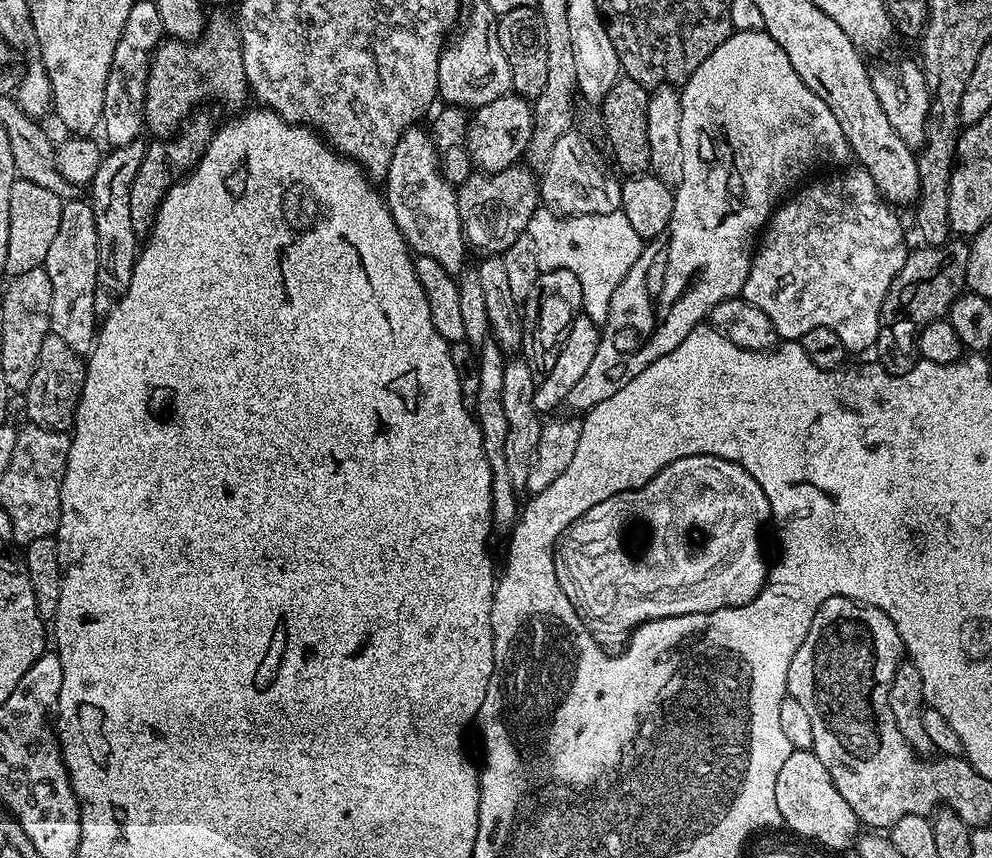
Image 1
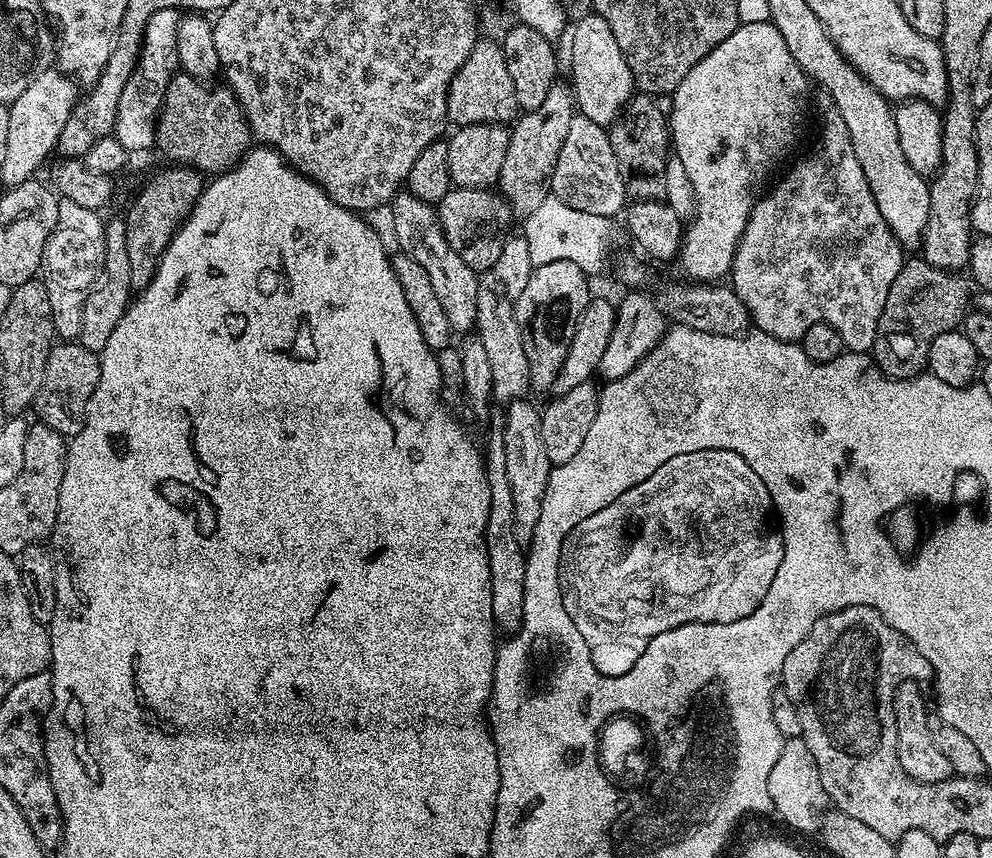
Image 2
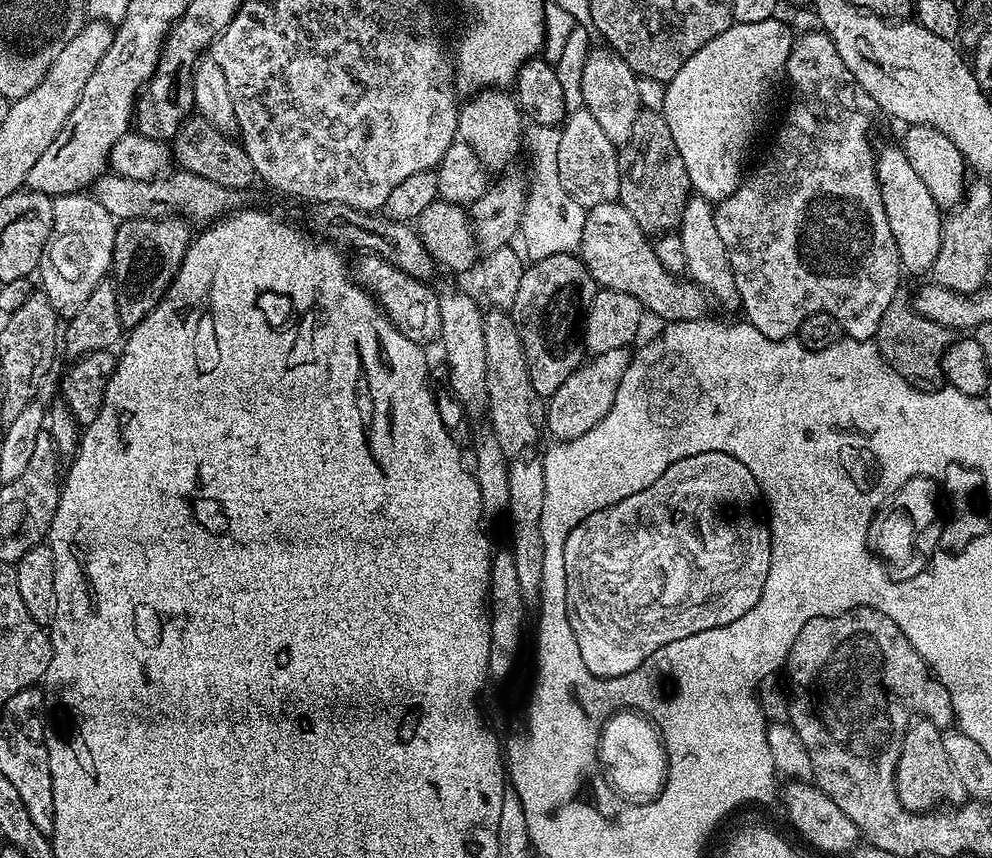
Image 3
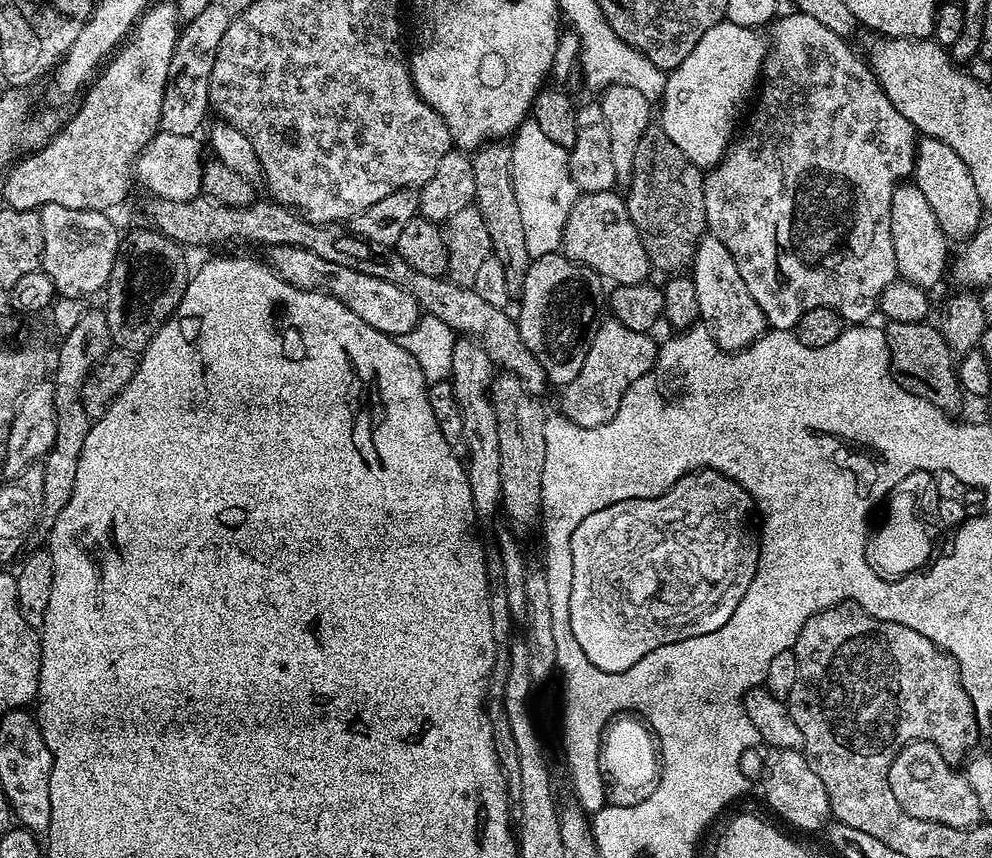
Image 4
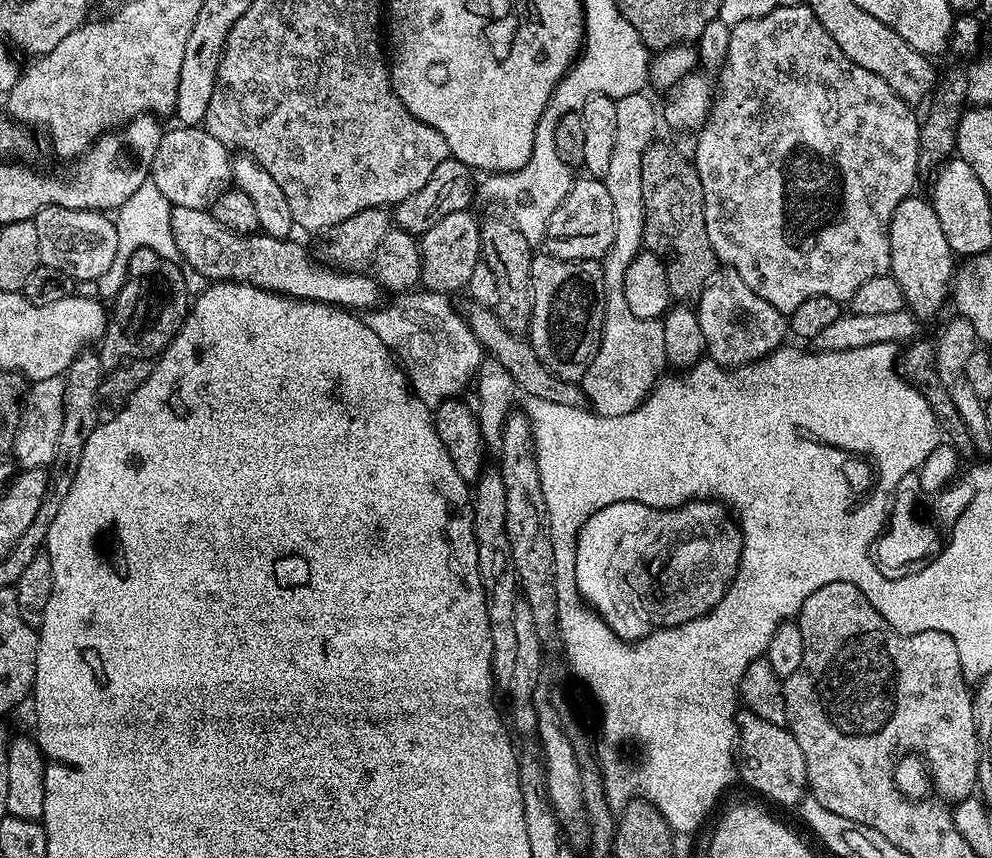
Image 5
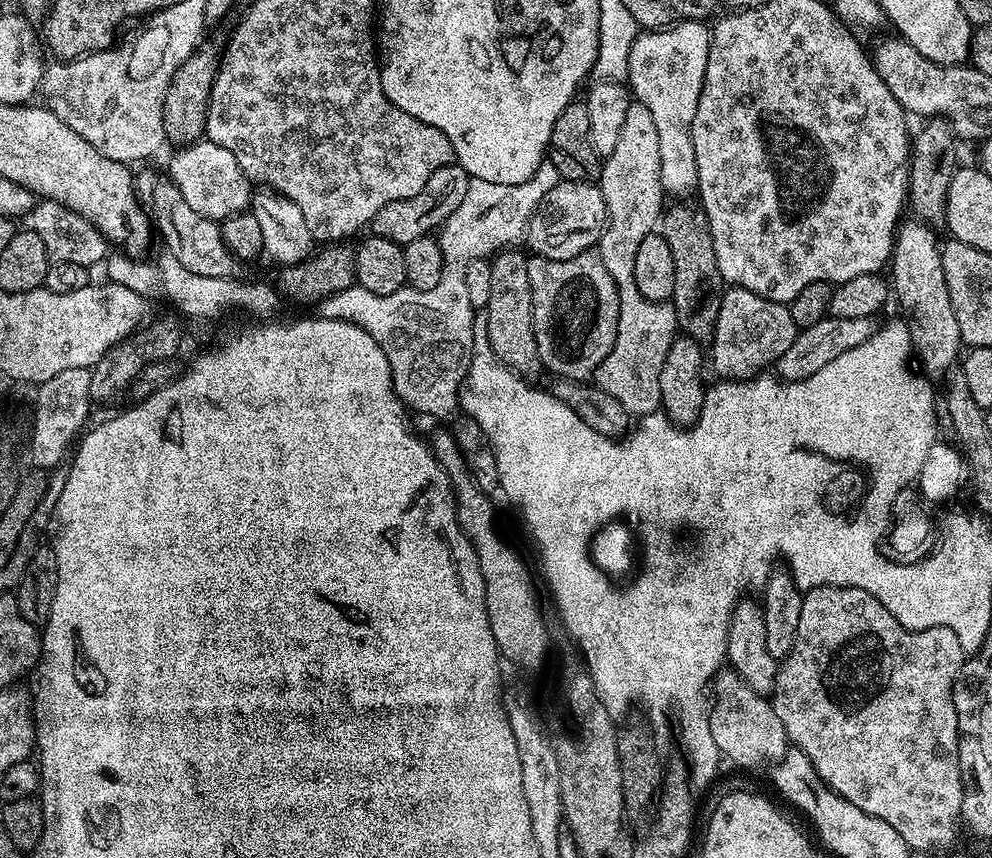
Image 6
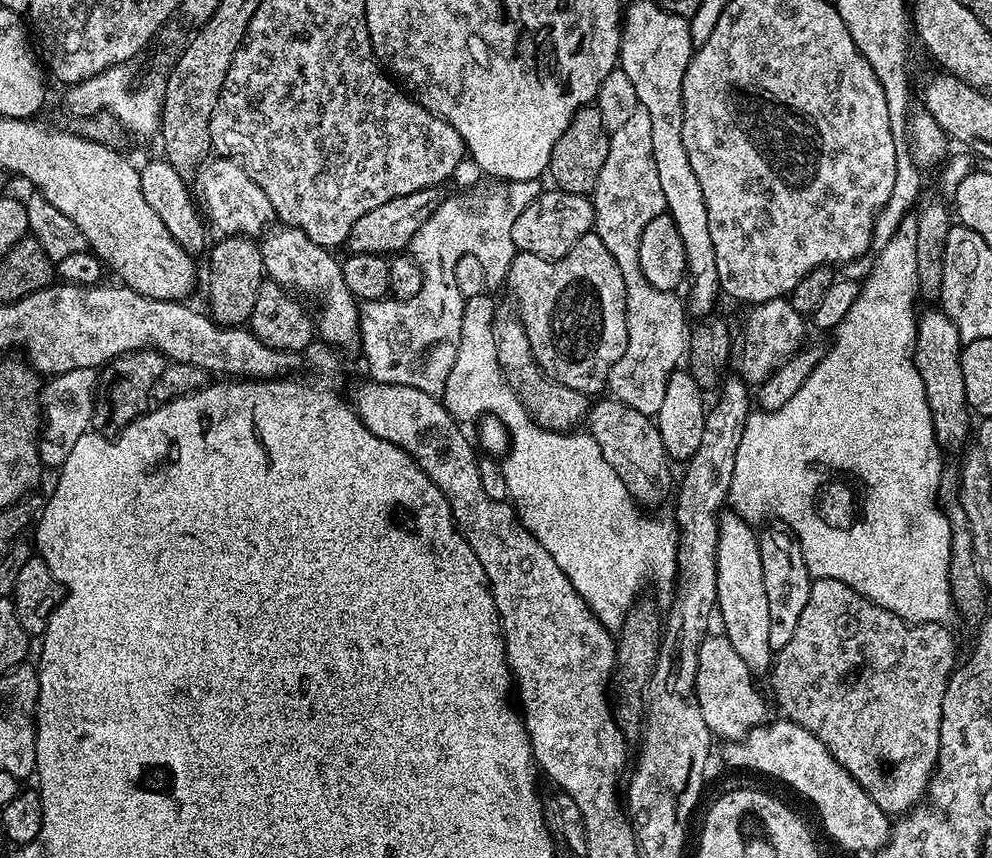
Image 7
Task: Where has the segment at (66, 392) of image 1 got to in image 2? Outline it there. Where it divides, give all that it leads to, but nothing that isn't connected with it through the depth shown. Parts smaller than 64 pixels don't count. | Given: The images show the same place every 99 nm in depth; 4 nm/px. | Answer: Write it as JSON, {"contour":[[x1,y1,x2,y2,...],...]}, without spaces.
{"contour":[[56,342,53,343,50,354,46,358,46,374,44,385,40,387,38,408,40,404,39,419,50,430,58,430,65,438,77,436,84,425,84,416,88,413,88,403,94,394,94,386,98,386,100,377,100,357,93,349,84,347,79,342]]}

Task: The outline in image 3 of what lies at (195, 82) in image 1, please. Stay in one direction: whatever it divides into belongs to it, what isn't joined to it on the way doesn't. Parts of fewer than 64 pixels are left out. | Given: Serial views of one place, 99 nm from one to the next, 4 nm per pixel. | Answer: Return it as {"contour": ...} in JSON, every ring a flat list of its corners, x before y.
{"contour":[[189,116,180,127,180,133,171,141,170,147,178,164,180,160,179,167,183,171,210,178,210,182,218,182,218,186,226,186,232,192,240,192,252,183,257,183,254,162,250,162,250,154,246,154,243,144,229,133,215,128,205,116]]}

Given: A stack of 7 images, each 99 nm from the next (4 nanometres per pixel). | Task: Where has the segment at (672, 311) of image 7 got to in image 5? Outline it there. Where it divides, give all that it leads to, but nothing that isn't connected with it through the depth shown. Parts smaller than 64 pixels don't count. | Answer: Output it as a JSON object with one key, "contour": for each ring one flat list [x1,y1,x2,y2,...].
{"contour":[[647,91,638,94,626,94,626,98,616,101,614,119,618,121,614,129,614,154,610,157,610,170,606,170,603,176,606,190,610,190,610,202,614,202,614,242,610,250,602,257,604,270,604,332,600,335,600,348,594,354,590,366,586,370,582,381,582,396,589,400,591,411,597,416,621,416,630,414,641,402,652,393,656,381,661,379,666,368,666,341,662,330,663,323,660,320,650,318,638,318,634,310,626,303,626,270,630,262,644,248,644,223,646,214,643,213,642,198,642,158,646,150,651,147,656,136,656,120,658,124,658,108,652,105]]}

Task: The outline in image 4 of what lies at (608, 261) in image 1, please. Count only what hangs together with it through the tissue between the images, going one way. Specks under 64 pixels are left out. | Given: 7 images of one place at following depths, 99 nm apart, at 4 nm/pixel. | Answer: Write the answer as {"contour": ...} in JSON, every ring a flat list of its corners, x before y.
{"contour":[[531,118,524,121,519,136,520,140,513,139,510,144,512,150,510,174,514,182,514,198,518,198,518,211,522,213,522,230,526,230,528,255,535,258,561,251,566,218,570,218,570,210,574,210,578,189,568,165,569,149,558,146,558,142,550,142,550,138,546,138,546,133,542,131,542,126,538,126,538,122]]}

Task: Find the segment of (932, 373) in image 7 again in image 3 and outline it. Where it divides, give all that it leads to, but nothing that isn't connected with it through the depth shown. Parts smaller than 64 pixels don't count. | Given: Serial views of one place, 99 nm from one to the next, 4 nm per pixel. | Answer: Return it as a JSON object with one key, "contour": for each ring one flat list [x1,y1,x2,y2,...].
{"contour":[[903,147,876,152,876,177,880,183,882,206,886,206,886,222,890,222,890,234,894,234,894,246,898,246,901,269,905,273,931,273,942,242,942,209,934,202,930,190,926,190,922,178,918,178,918,173,910,167]]}

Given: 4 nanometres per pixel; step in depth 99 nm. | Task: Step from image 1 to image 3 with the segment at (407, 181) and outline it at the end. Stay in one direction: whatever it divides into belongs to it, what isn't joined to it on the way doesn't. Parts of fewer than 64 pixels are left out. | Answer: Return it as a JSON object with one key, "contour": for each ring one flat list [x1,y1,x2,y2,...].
{"contour":[[448,288,439,293,442,310,442,330,439,347,444,347,444,360,448,363,448,382,455,399,464,407,469,417,482,417,488,412,488,394,486,386,486,349,483,333,485,313,476,305,476,300,468,292,459,292]]}

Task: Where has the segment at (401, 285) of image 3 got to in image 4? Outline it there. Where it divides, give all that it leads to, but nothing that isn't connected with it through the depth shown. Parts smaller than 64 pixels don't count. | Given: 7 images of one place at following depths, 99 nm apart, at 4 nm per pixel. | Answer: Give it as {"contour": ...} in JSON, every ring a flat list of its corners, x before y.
{"contour":[[302,246,271,247,267,259,284,281,300,289,314,289,318,292,329,292,338,298,362,322,374,326,374,330,382,330,388,336,402,338,405,333,414,330,420,320,422,309,410,293,402,286,394,286,394,282,386,282,382,278,374,278,370,274,362,274,362,270,350,270,350,266,338,266,338,262,326,262,326,258,318,258,310,250,302,250]]}

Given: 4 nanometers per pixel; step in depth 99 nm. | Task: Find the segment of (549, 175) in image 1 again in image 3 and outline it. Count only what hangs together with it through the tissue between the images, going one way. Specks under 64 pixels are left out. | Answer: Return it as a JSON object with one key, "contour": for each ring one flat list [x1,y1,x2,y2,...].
{"contour":[[583,106,573,107,559,132,558,179,562,181,562,186,566,186,566,194,570,194,570,198,574,198,574,202,578,202,586,210,602,202,618,201,618,148,610,142,610,138,606,138,606,133,602,126,598,126,594,114,590,114]]}

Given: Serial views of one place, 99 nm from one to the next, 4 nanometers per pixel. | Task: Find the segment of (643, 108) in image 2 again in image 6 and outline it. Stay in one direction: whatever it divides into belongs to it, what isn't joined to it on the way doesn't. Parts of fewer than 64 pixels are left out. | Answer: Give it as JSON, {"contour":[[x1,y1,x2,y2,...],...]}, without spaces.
{"contour":[[694,206,669,208,661,215,660,233,670,246,674,259,674,294,670,303,675,310,679,331,704,344,711,341,717,316,722,311,725,283,721,278,718,260,714,255,713,238,703,211]]}

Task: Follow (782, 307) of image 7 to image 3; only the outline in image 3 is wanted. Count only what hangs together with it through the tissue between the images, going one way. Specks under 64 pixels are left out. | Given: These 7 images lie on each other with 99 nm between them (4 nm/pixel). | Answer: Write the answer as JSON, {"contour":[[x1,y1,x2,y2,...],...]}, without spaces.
{"contour":[[692,194,682,210,678,234,682,238,682,250,686,253,686,272,713,301,724,308,740,308,738,286,734,286,734,270,730,270,730,254,718,235,718,226,714,226,714,204,704,196]]}

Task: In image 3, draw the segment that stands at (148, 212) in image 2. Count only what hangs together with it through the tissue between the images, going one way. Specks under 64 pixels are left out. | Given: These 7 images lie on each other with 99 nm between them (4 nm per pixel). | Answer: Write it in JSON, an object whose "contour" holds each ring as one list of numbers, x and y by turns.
{"contour":[[182,216,134,218,117,223,110,276,116,285,118,294,118,318,125,329,130,330,138,322,142,322,142,318,146,318,146,314,150,314,150,310,154,310,154,306,164,297,166,290,174,282,174,278,182,266,182,258,186,254,189,244,192,243,194,232,188,227,190,227,189,221]]}

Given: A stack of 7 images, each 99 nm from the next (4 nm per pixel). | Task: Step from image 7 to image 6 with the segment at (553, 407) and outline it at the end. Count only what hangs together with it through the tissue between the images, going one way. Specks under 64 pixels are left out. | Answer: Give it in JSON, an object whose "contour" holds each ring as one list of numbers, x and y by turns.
{"contour":[[509,246,490,260,490,302,482,314,486,318,486,334,496,357,503,364,525,378,541,371,538,342,534,334,534,306,530,290,528,256]]}

